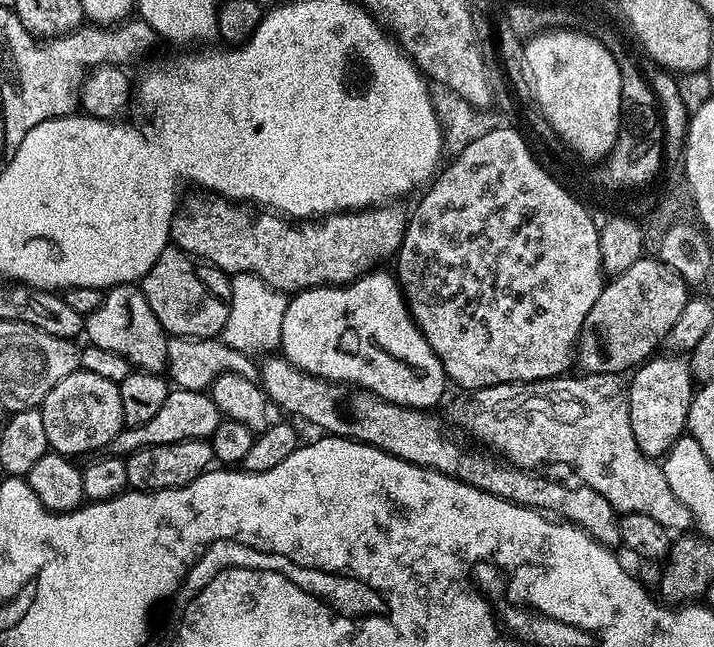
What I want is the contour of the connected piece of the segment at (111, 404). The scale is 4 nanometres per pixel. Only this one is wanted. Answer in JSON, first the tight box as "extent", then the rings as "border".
{"extent":[39,370,125,458],"border":[[[83,370],[62,378],[62,382],[58,382],[58,386],[46,394],[39,410],[46,426],[49,449],[69,458],[84,456],[87,452],[96,454],[107,449],[120,429],[125,427],[119,383]]]}

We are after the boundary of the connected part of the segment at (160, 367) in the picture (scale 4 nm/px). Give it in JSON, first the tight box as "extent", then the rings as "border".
{"extent":[84,284,169,372],"border":[[[119,284],[117,288],[107,289],[98,308],[86,317],[84,332],[86,337],[88,336],[87,343],[93,348],[110,350],[126,358],[129,365],[146,372],[165,371],[169,337],[158,318],[154,318],[154,310],[150,310],[150,302],[146,302],[143,287],[136,284]]]}

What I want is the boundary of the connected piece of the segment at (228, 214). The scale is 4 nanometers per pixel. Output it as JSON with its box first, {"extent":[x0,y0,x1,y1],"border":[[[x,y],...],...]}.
{"extent":[170,198,409,294],"border":[[[228,198],[192,200],[185,208],[183,205],[172,219],[170,240],[181,252],[187,252],[189,257],[196,258],[196,255],[200,255],[201,261],[214,265],[225,274],[249,272],[279,292],[295,294],[305,292],[307,288],[351,284],[367,272],[379,269],[383,260],[391,261],[399,253],[404,232],[408,229],[409,213],[403,212],[400,206],[393,202],[367,210],[333,212],[315,222],[293,222],[271,210],[257,211],[255,207]]]}

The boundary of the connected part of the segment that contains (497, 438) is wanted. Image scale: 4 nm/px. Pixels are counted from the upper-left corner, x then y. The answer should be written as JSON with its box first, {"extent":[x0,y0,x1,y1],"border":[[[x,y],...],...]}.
{"extent":[452,372,693,533],"border":[[[589,372],[587,374],[579,374],[580,376],[572,375],[553,376],[551,380],[535,380],[529,384],[499,384],[498,386],[469,391],[465,395],[468,397],[453,410],[452,420],[458,427],[465,428],[477,440],[473,440],[477,445],[491,450],[505,461],[515,464],[516,467],[523,468],[525,472],[548,474],[551,473],[551,468],[556,468],[559,464],[565,464],[580,479],[577,481],[583,487],[590,490],[598,490],[598,494],[602,494],[602,498],[606,498],[606,502],[610,502],[613,512],[617,514],[627,514],[629,512],[646,514],[646,518],[654,518],[654,522],[658,522],[663,528],[667,528],[673,533],[687,533],[693,527],[690,510],[686,510],[686,506],[682,506],[682,502],[678,502],[678,498],[674,498],[674,490],[670,490],[670,482],[666,482],[666,474],[663,467],[655,459],[644,456],[642,450],[638,450],[638,442],[634,442],[634,430],[630,430],[630,406],[628,405],[625,381],[620,381],[623,379],[619,375],[610,372]]]}

